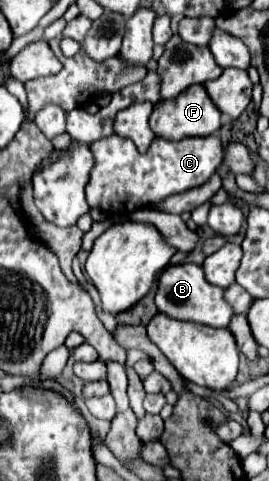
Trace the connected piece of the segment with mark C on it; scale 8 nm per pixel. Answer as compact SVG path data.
M116 133L92 143L96 165L86 185L86 201L90 207L98 207L104 215L126 215L136 209L158 203L170 195L194 189L210 179L222 163L222 143L218 137L184 137L180 141L168 141L156 137L146 153L138 153L136 145L118 137Z

